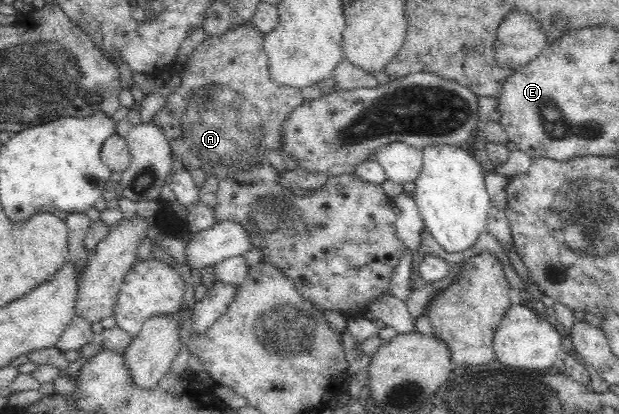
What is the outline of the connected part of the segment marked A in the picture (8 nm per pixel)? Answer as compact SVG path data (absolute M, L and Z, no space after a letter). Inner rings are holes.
M242 24L242 26L236 26L236 28L231 27L224 35L208 35L205 39L197 46L197 48L192 52L192 54L186 60L186 70L182 76L181 84L176 87L171 94L165 97L165 106L162 110L159 110L153 117L154 125L158 123L164 131L164 136L170 144L170 149L175 154L180 154L182 164L184 164L184 169L189 166L193 168L201 168L205 170L207 175L214 175L218 177L221 181L230 175L236 174L236 171L249 169L256 163L266 161L264 153L267 150L281 151L282 145L280 145L280 135L281 124L288 118L292 111L302 104L305 99L300 94L296 87L288 87L286 85L281 85L276 83L276 81L270 80L270 74L267 69L267 56L264 52L263 47L264 35L259 30L256 30L251 24Z

